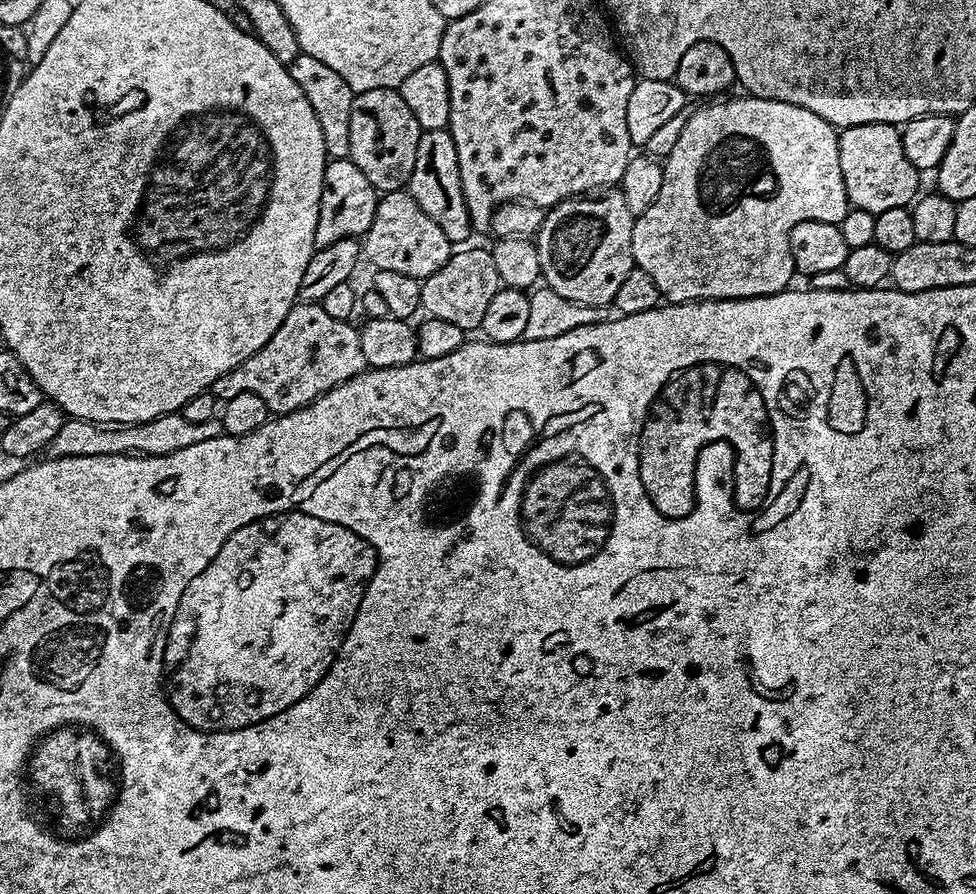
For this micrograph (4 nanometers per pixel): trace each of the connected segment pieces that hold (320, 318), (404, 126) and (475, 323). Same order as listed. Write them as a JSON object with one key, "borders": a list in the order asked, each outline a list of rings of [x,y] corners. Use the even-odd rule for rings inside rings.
{"borders":[[[[297,302],[292,305],[286,318],[282,318],[282,326],[278,326],[274,338],[270,338],[270,342],[266,342],[266,346],[262,346],[262,350],[250,354],[250,358],[246,358],[246,362],[234,366],[234,370],[222,374],[222,378],[213,382],[210,391],[220,402],[225,402],[237,397],[238,394],[245,394],[249,391],[250,394],[256,394],[262,398],[269,413],[277,416],[285,416],[294,410],[305,408],[322,394],[334,390],[334,386],[365,371],[362,342],[357,325],[354,325],[355,323],[347,320],[330,318],[330,314],[326,314],[326,310],[322,310],[322,306],[318,302]]],[[[379,88],[378,90],[366,90],[357,92],[352,97],[350,106],[350,159],[370,178],[377,193],[399,192],[407,185],[410,174],[414,170],[414,158],[418,158],[418,138],[421,128],[418,126],[418,118],[402,102],[399,91],[394,88]]],[[[468,247],[453,251],[446,266],[434,270],[434,274],[423,280],[420,306],[431,318],[442,318],[442,322],[451,322],[452,325],[465,330],[476,330],[479,329],[494,294],[498,294],[502,285],[498,278],[498,266],[494,266],[491,251],[487,247]]]]}

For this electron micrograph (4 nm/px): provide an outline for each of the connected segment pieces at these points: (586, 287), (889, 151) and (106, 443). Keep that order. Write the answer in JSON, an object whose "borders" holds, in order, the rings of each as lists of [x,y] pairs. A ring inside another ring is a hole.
{"borders":[[[[604,190],[599,194],[571,196],[568,200],[558,202],[547,209],[540,231],[534,237],[538,250],[540,275],[543,283],[557,291],[570,302],[598,307],[612,303],[614,294],[618,294],[618,286],[626,279],[626,274],[634,267],[632,258],[632,226],[634,217],[626,210],[626,198],[619,190]]],[[[859,124],[843,129],[839,133],[838,162],[842,166],[842,182],[846,186],[848,203],[873,214],[882,210],[909,207],[917,199],[920,188],[921,169],[915,168],[902,150],[901,129],[894,124]]],[[[171,412],[162,418],[154,418],[141,424],[99,424],[89,420],[65,419],[62,430],[54,437],[50,452],[52,456],[97,456],[98,454],[135,454],[137,456],[165,456],[174,454],[174,450],[183,450],[186,446],[195,446],[197,442],[206,442],[210,438],[225,435],[225,430],[219,419],[210,422],[190,422],[182,418],[179,412]]]]}

